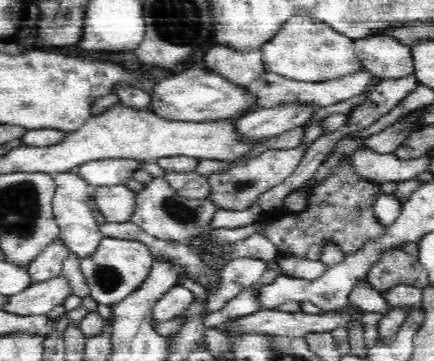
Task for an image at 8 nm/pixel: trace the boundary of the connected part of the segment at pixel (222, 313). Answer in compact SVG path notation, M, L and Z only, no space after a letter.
M259 284L247 287L240 295L231 299L219 311L211 312L205 317L205 326L207 329L215 328L223 322L239 316L246 316L261 310L259 302L257 302L257 291L261 289Z

